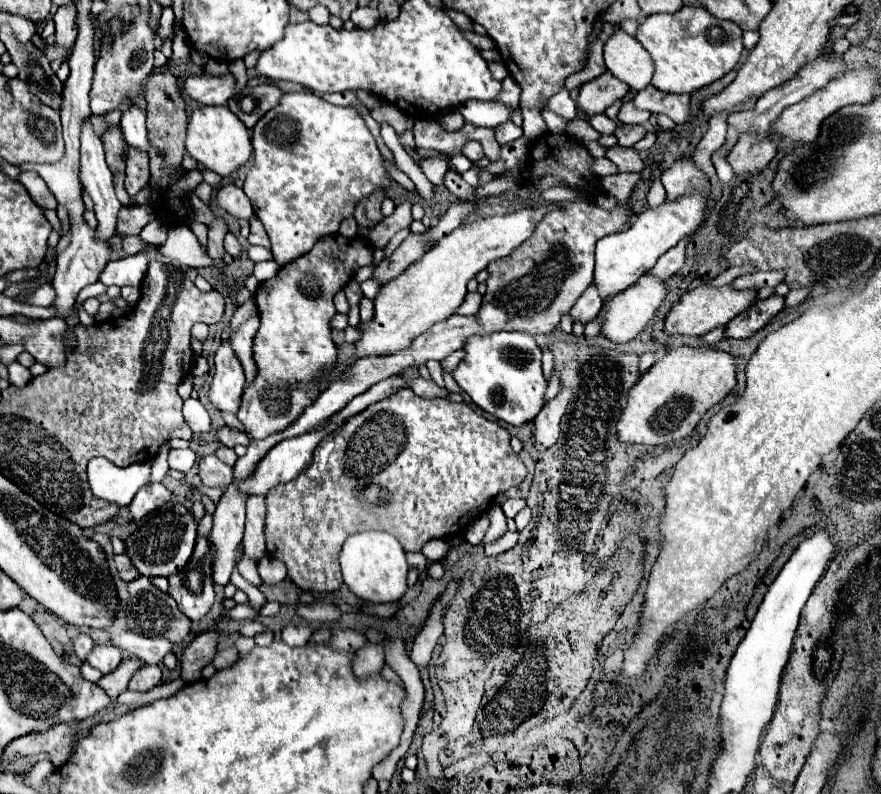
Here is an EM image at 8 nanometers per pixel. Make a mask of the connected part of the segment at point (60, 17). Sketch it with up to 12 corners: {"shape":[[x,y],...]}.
{"shape":[[58,7],[56,43],[76,41],[76,7]]}

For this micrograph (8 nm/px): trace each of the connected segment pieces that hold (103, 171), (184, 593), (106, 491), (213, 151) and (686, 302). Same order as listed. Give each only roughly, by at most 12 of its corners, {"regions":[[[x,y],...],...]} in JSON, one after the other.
{"regions":[[[90,119],[80,135],[80,183],[94,201],[96,233],[112,239],[122,203]],[[196,541],[190,563],[168,577],[178,609],[200,621],[214,603],[212,547]],[[90,459],[86,473],[96,497],[126,507],[148,483],[150,465],[116,467]],[[198,107],[186,151],[228,177],[252,157],[228,107]],[[700,285],[664,319],[670,337],[700,337],[746,311],[756,291]]]}

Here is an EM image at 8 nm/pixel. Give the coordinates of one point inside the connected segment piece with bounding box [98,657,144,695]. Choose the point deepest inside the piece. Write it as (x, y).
(114, 683)

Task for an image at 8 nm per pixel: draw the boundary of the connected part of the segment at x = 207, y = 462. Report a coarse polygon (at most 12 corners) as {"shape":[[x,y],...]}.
{"shape":[[216,455],[200,459],[198,475],[206,487],[226,489],[232,467]]}

